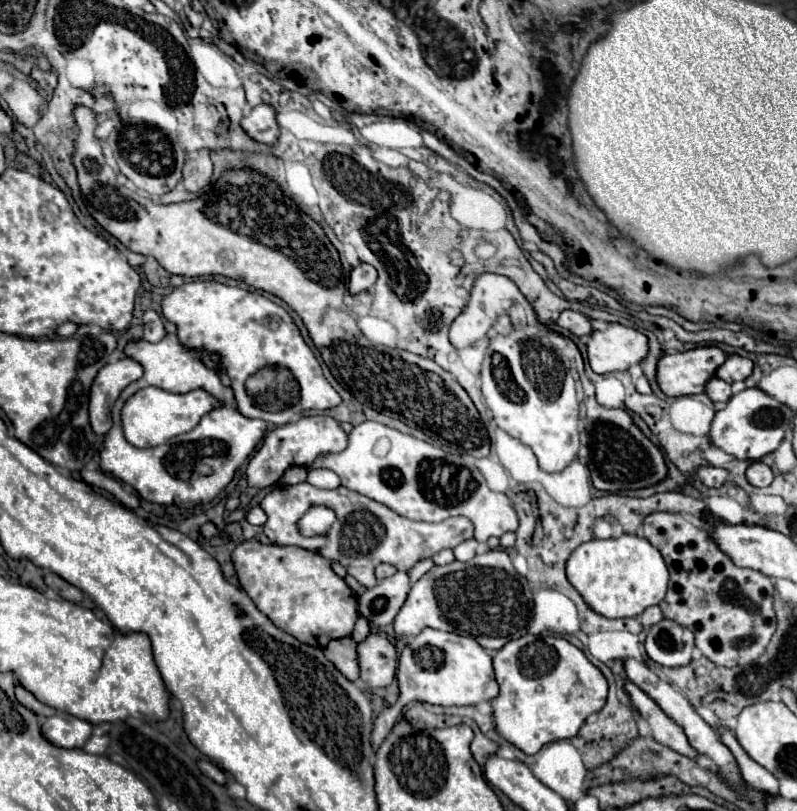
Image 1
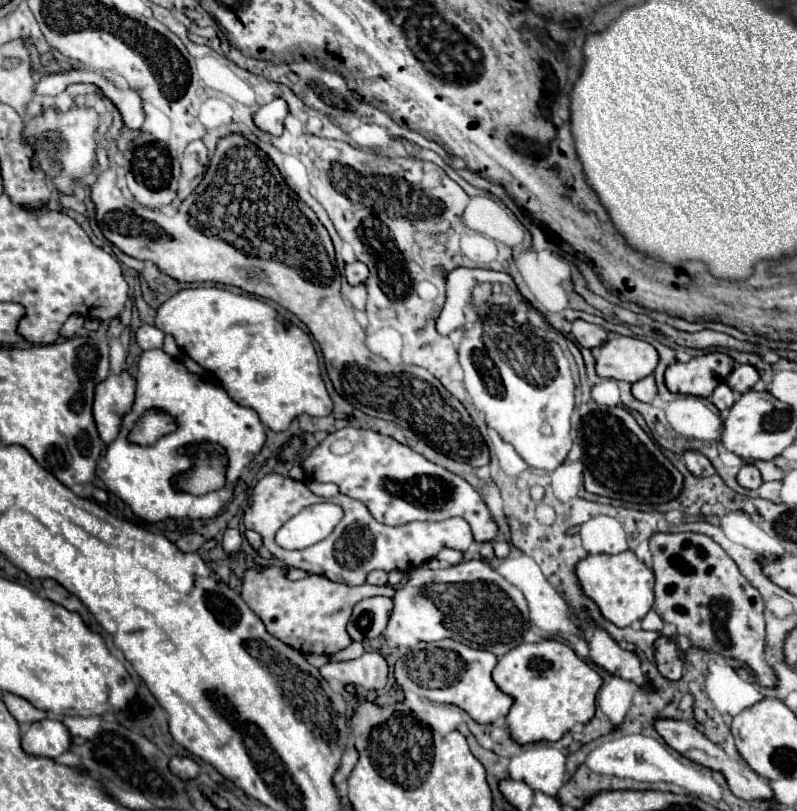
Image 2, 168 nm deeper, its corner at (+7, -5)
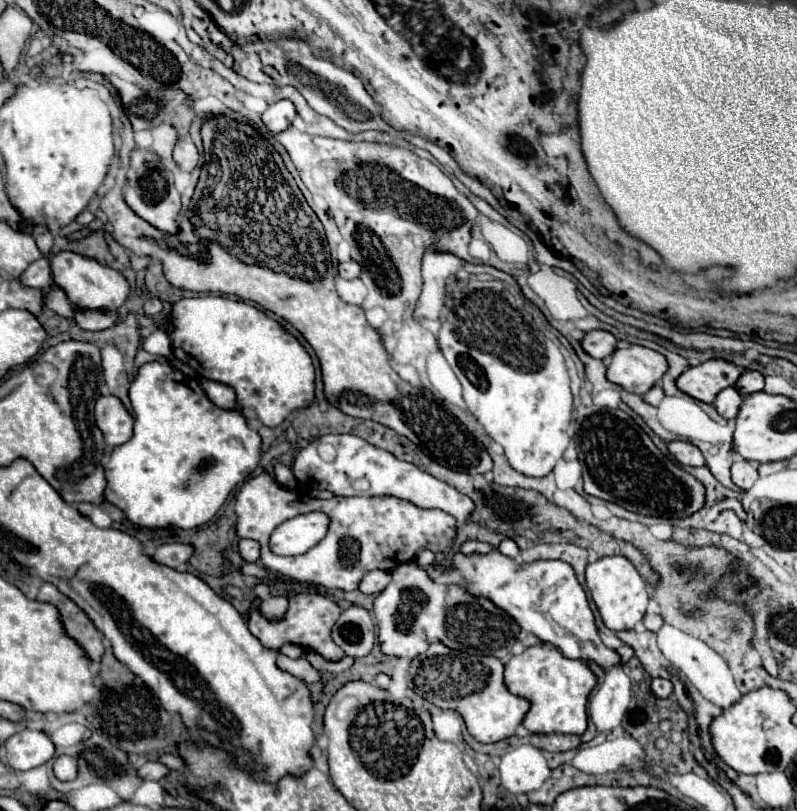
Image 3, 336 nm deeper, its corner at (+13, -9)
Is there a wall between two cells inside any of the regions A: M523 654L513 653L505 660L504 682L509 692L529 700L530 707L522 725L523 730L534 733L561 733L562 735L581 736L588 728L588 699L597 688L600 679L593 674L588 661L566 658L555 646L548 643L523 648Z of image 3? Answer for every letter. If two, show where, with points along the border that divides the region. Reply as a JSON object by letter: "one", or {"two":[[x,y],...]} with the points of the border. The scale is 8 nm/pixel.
{"A":"one"}

